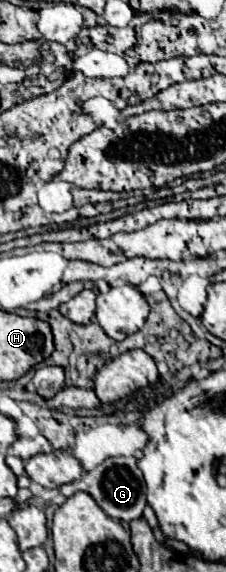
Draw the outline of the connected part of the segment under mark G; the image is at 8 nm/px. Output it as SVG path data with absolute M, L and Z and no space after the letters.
M136 452L134 456L118 456L118 458L108 458L104 460L100 466L96 466L94 470L86 472L80 480L76 482L70 482L70 484L64 484L58 488L58 492L62 496L72 496L76 492L88 492L96 504L114 520L124 520L124 522L130 522L134 518L140 518L142 516L142 510L146 506L146 484L144 484L144 478L142 478L142 472L140 468L136 466L136 460L140 458L142 454Z

